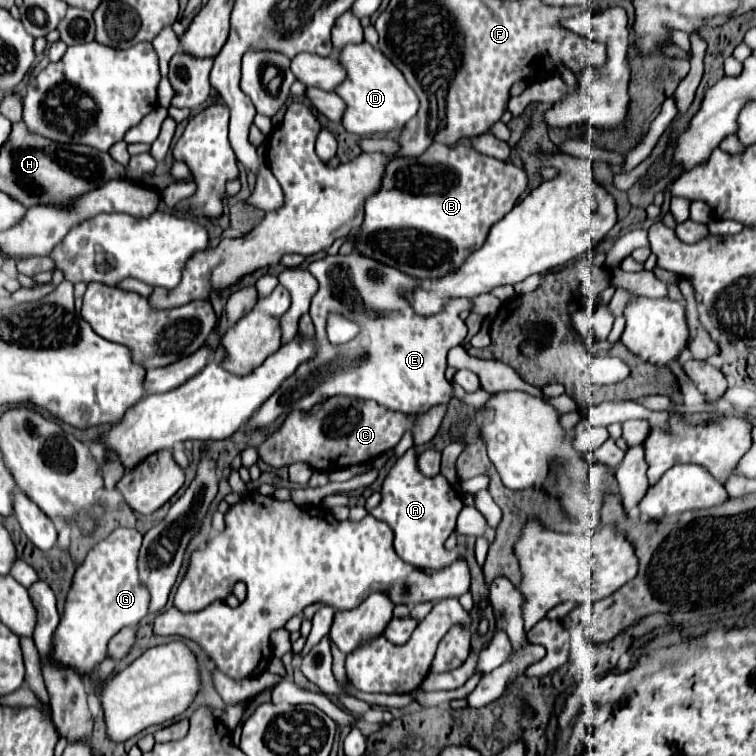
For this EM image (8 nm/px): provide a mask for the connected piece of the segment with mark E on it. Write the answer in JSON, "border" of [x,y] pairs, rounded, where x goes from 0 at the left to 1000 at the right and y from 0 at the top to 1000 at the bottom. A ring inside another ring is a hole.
{"border":[[[444,336],[415,344],[407,357],[423,376],[410,402],[418,442],[431,442],[431,415],[437,415],[437,410],[452,410],[455,415],[463,415],[463,421],[474,421],[474,426],[479,426],[479,439],[458,458],[426,458],[426,474],[397,484],[394,495],[381,500],[373,508],[373,516],[347,534],[347,542],[341,542],[323,563],[325,574],[357,563],[378,545],[378,537],[384,534],[378,529],[386,529],[389,542],[410,542],[418,534],[452,521],[495,529],[503,537],[537,550],[553,550],[579,534],[593,534],[598,511],[587,500],[590,468],[616,447],[616,429],[606,415],[623,410],[622,397],[601,394],[585,415],[577,415],[574,421],[548,421],[537,399],[526,394],[526,378],[548,378],[553,370],[526,357],[516,357],[516,352],[500,352],[500,347],[489,347],[489,341],[474,341],[474,336]]]}

